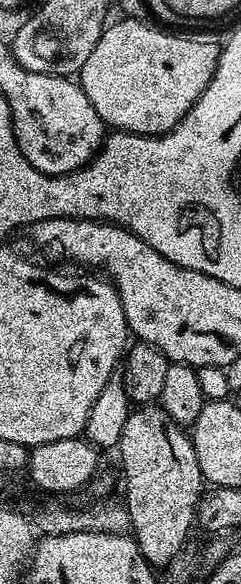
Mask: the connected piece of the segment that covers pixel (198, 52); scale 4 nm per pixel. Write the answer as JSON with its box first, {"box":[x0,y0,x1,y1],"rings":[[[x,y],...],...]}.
{"box":[77,18,220,135],"rings":[[[120,18],[118,22],[104,27],[103,36],[97,41],[93,53],[89,53],[89,61],[85,61],[77,82],[85,97],[93,101],[93,109],[97,109],[108,128],[130,131],[133,135],[165,135],[182,121],[185,113],[189,113],[201,93],[205,93],[219,64],[220,40],[211,35],[170,35],[150,27],[151,23],[147,21]]]}

